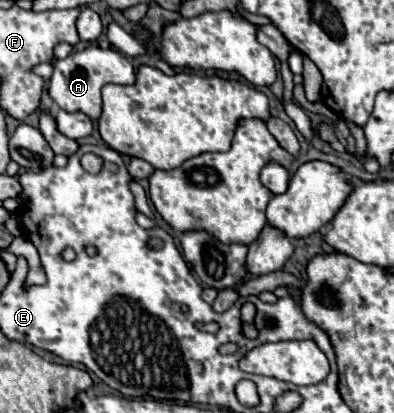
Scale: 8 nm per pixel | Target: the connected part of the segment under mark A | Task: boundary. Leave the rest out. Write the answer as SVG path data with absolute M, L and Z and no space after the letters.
M90 46L86 50L74 52L64 60L54 64L54 74L48 80L50 98L66 112L84 112L90 120L98 120L102 114L102 88L106 84L124 84L132 86L136 82L134 66L118 52L118 50L102 50L98 46Z

